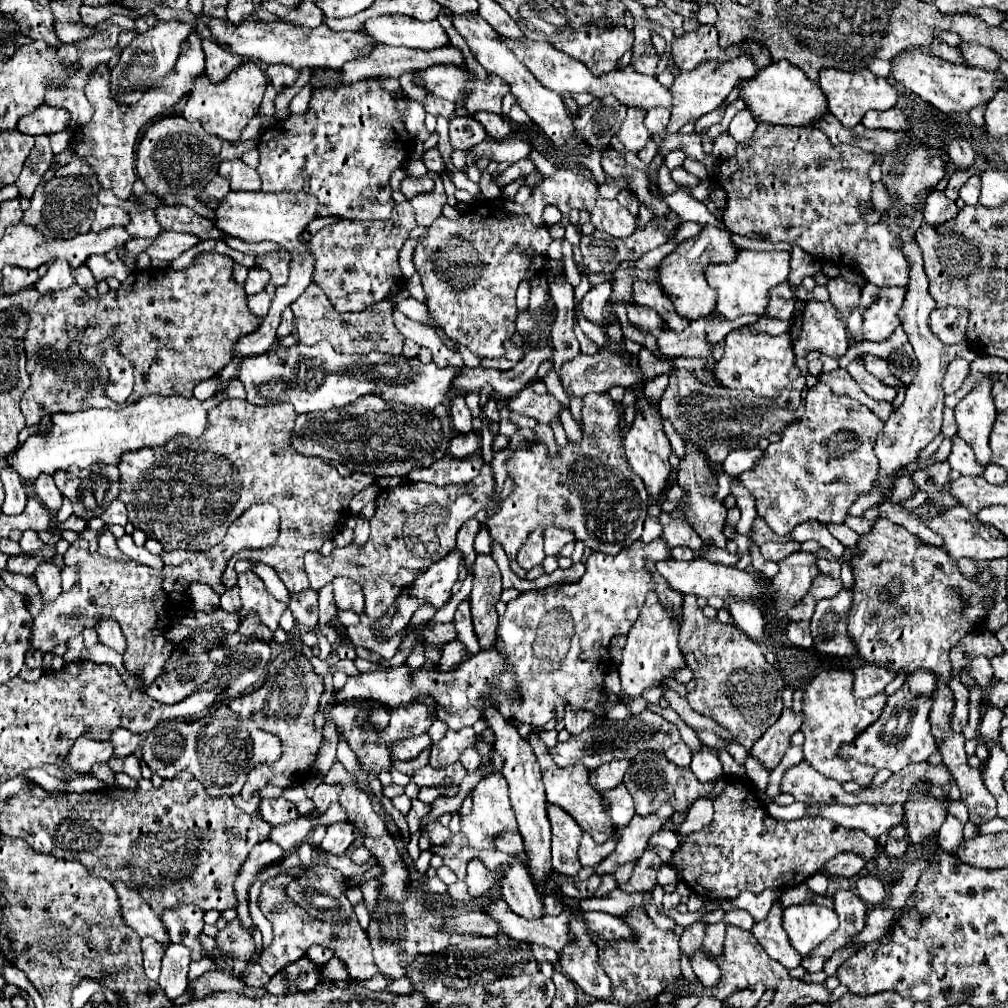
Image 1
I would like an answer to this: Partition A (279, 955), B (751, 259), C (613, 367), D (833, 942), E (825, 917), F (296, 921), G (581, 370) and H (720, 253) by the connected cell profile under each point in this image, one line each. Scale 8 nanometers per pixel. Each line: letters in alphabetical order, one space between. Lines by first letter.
A F
B
C G
D
E
H

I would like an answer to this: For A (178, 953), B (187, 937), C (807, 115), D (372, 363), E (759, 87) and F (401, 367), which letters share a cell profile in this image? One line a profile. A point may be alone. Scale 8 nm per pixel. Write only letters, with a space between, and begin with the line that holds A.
A
B
C E
D F

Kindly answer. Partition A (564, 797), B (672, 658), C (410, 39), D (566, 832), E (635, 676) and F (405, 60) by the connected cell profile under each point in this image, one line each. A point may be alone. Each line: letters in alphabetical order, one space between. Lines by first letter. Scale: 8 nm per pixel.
A
B E
C
D
F

